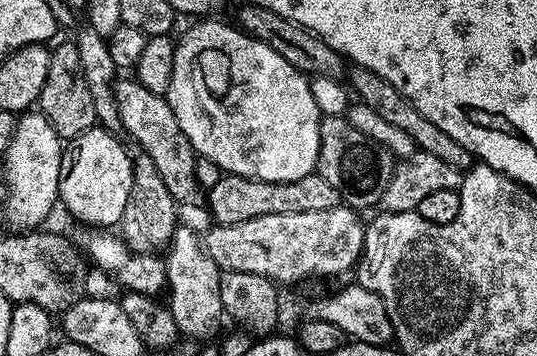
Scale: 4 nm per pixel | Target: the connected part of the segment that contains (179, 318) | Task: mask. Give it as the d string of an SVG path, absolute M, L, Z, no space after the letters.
M179 226L174 230L174 237L171 238L168 247L164 252L166 261L166 288L170 292L168 307L172 318L176 318L176 326L183 337L186 336L206 336L218 324L218 319L223 319L224 313L220 302L220 278L222 272L212 262L210 255L202 246L199 233L194 233L192 229Z

